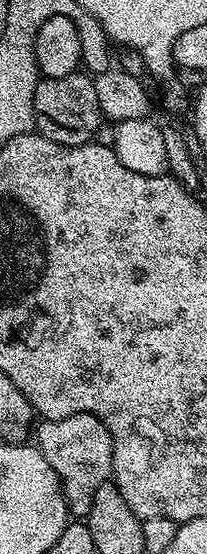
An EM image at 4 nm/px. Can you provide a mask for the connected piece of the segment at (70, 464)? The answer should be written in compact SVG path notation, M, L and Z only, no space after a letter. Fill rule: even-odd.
M70 413L54 421L42 420L35 429L35 444L60 479L70 514L77 519L88 518L95 491L113 476L113 437L105 424L90 413Z

